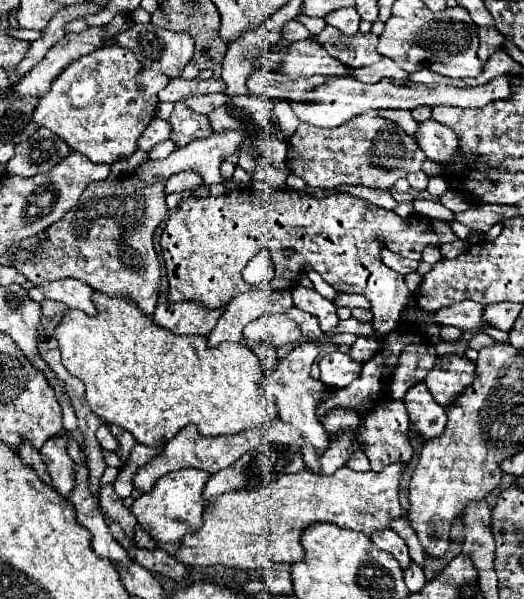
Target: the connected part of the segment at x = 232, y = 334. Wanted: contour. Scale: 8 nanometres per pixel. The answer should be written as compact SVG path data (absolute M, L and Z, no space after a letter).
M252 289L238 297L234 297L228 305L212 333L208 335L210 347L218 347L224 341L240 343L244 327L266 315L268 311L286 311L292 307L290 291L268 291L268 289Z

